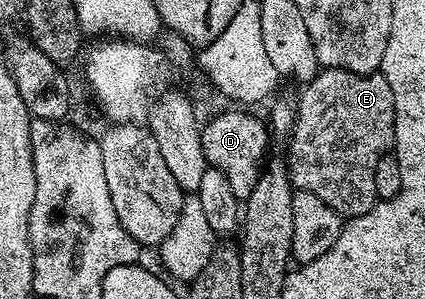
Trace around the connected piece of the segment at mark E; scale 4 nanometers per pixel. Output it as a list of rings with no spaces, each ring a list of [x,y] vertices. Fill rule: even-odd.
[[[326,67],[318,70],[317,76],[300,90],[301,100],[295,103],[297,120],[287,143],[289,180],[296,190],[315,193],[319,201],[327,201],[342,217],[367,213],[379,202],[375,193],[375,165],[395,147],[395,97],[391,85],[380,73],[356,75],[341,67]]]

